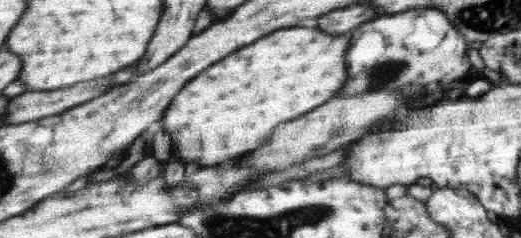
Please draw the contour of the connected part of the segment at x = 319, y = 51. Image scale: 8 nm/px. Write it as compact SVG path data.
M289 27L287 29L280 29L279 31L273 31L267 36L257 40L253 44L249 44L249 47L241 48L237 51L237 56L229 56L229 60L221 60L221 64L213 64L213 68L209 68L209 72L205 72L205 76L197 75L197 80L191 80L187 87L181 91L179 96L176 96L176 100L173 100L171 108L168 112L165 112L165 118L163 118L163 128L170 134L172 140L172 155L179 155L183 162L197 162L197 164L219 164L227 158L235 158L243 152L251 152L255 148L259 148L265 138L269 138L269 134L273 132L275 126L279 126L283 120L293 120L297 116L303 116L307 112L311 112L313 108L321 106L323 102L331 100L333 96L337 96L344 88L343 84L347 82L347 62L345 62L345 54L347 54L347 48L351 46L350 32L347 33L327 33L323 29L317 29L317 27Z

